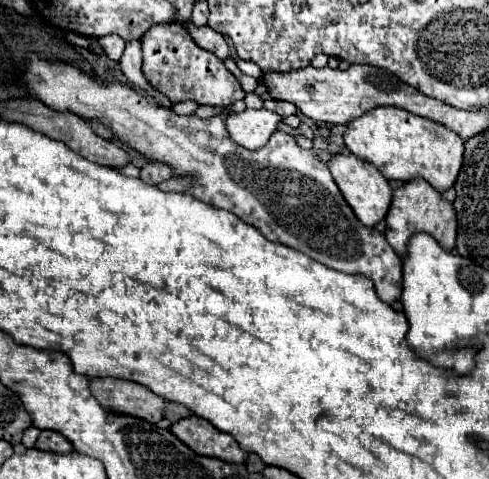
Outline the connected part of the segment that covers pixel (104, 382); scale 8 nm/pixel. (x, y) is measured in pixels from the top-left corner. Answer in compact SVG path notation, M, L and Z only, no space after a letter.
M115 377L93 379L91 391L105 409L137 415L151 423L157 423L163 419L163 409L167 405L167 399L161 399L151 389L145 389L135 381L125 381Z

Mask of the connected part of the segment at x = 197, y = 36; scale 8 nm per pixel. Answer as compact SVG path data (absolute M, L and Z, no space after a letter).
M189 23L187 31L189 31L189 35L193 37L193 41L195 41L199 47L215 53L221 61L227 59L227 57L231 57L231 49L229 49L227 39L225 39L221 33L213 31L211 27L195 27L193 23Z

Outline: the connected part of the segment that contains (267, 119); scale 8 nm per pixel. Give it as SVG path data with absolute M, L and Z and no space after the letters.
M245 109L243 113L229 115L225 123L231 139L241 147L261 149L269 141L269 135L277 131L281 117L267 109Z

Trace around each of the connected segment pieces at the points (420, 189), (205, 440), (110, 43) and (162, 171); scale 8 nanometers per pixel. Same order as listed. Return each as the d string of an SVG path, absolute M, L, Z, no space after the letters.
M413 179L409 183L405 183L403 187L393 191L393 201L391 201L391 209L387 213L387 241L393 247L393 251L403 259L407 255L407 245L409 239L415 233L427 233L431 235L445 251L453 251L455 249L455 239L457 239L457 219L455 219L455 211L453 205L447 203L439 191L435 191L429 183L425 183L423 179Z
M191 415L187 419L181 419L171 425L171 431L187 443L195 453L217 457L227 463L245 463L247 451L239 447L239 443L227 435L217 431L213 425L209 425L205 419Z
M107 35L107 37L101 37L99 43L103 45L105 49L105 55L113 61L119 61L123 51L125 51L125 41L119 37L119 35Z
M147 163L141 169L141 181L151 183L151 185L157 185L157 183L169 179L171 175L173 175L173 167L165 165L165 163Z

